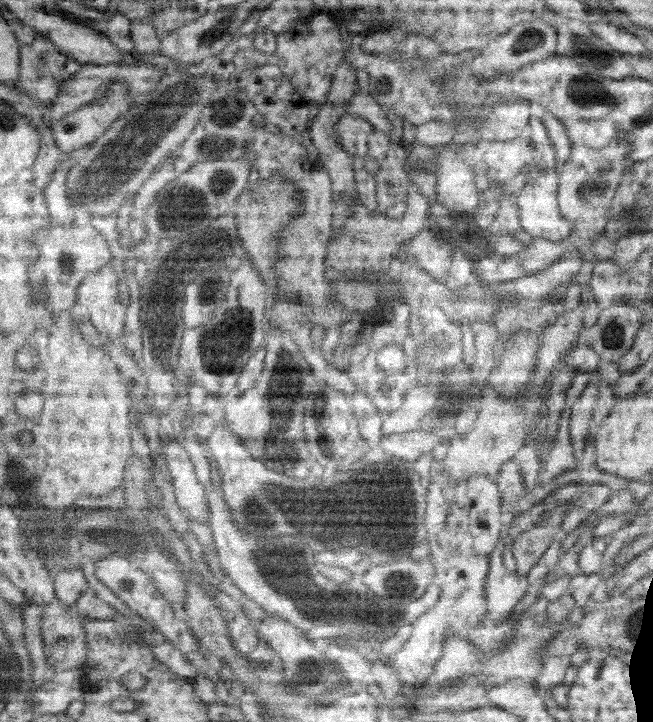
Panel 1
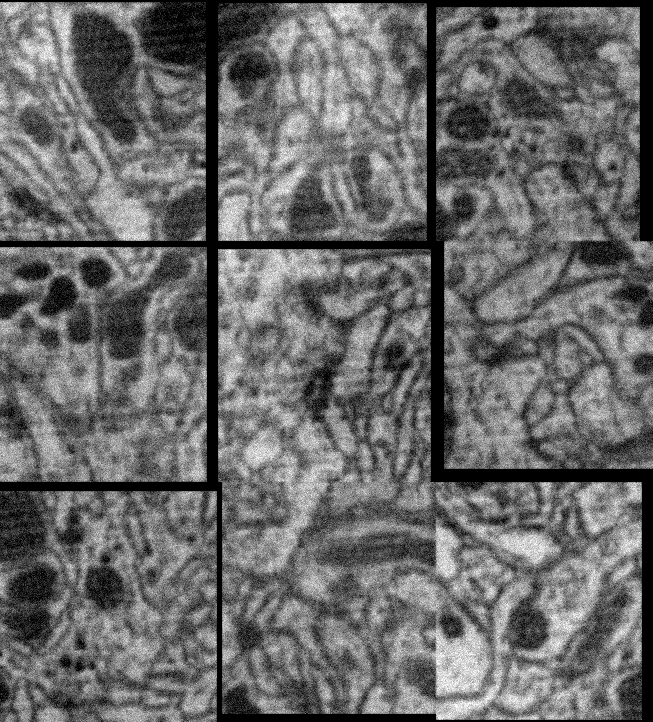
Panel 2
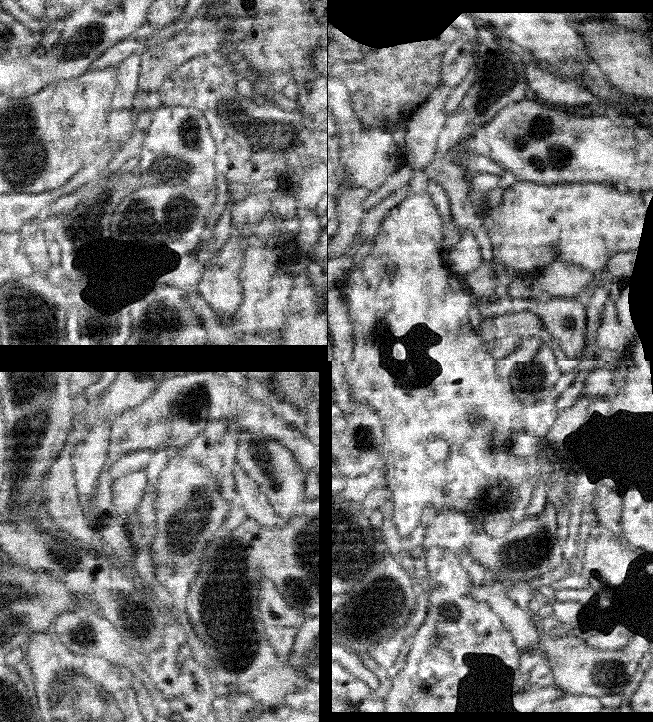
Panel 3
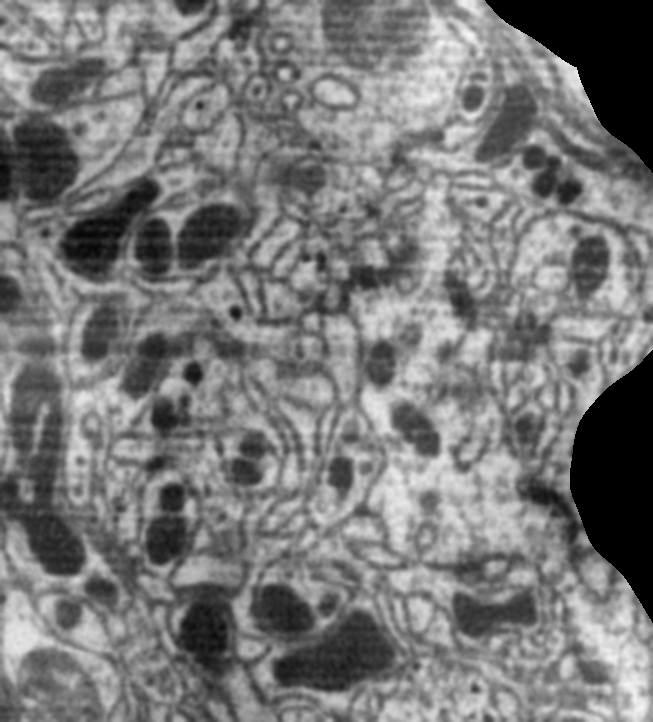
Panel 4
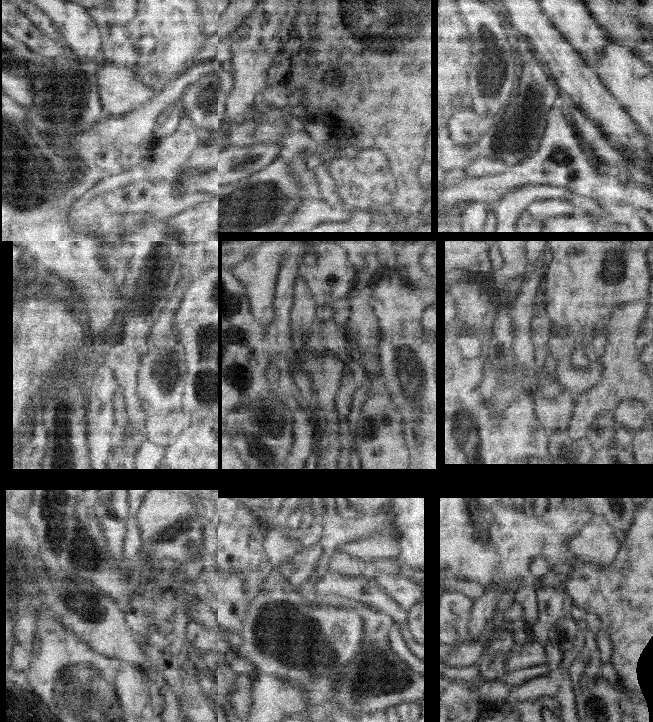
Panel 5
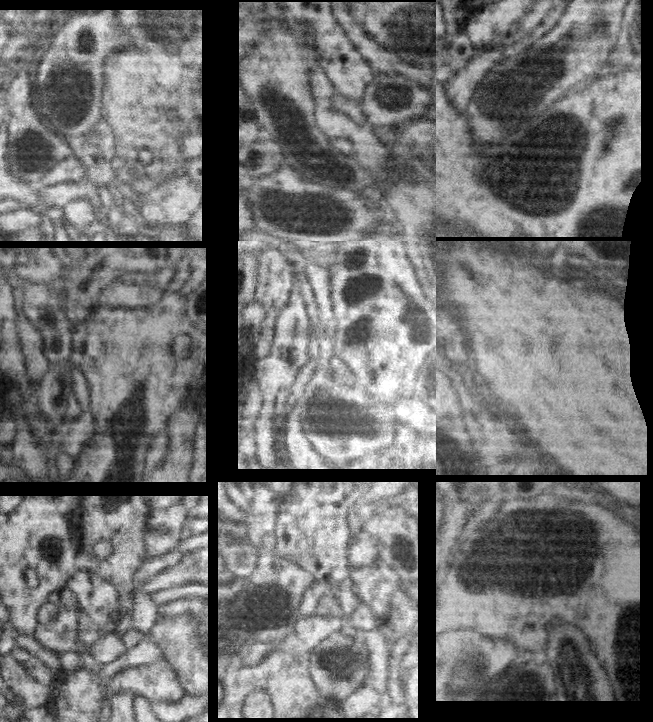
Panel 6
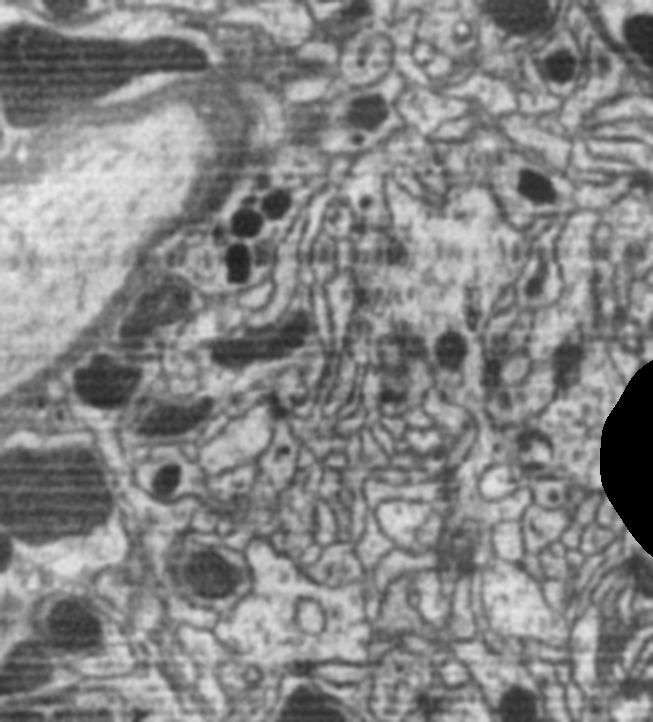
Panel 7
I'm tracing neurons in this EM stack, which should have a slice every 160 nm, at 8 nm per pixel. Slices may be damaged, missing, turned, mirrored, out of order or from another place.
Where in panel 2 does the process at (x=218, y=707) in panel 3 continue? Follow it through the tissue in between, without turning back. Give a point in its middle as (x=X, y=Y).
(x=115, y=638)

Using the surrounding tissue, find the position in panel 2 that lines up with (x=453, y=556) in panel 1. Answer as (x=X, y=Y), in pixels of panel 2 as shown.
(x=92, y=553)

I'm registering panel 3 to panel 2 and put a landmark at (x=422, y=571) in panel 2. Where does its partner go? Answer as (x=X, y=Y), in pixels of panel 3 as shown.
(x=94, y=622)

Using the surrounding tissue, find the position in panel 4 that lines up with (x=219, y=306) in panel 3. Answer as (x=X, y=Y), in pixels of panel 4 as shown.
(x=221, y=339)

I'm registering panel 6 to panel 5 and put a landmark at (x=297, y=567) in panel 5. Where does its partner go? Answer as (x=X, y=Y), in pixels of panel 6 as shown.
(x=236, y=544)

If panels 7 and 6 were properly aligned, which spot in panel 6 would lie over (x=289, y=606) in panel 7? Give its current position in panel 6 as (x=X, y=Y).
(x=285, y=687)

